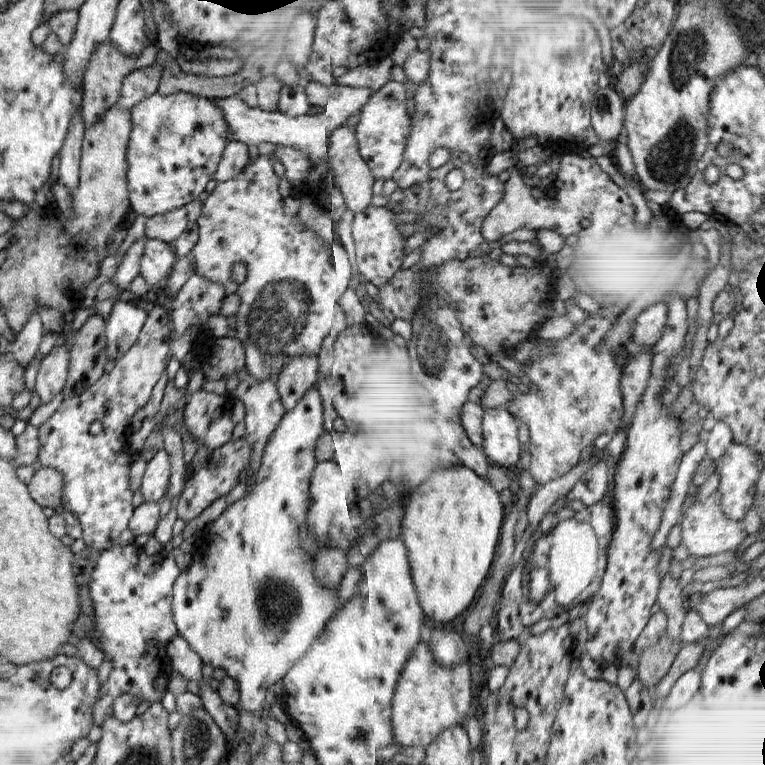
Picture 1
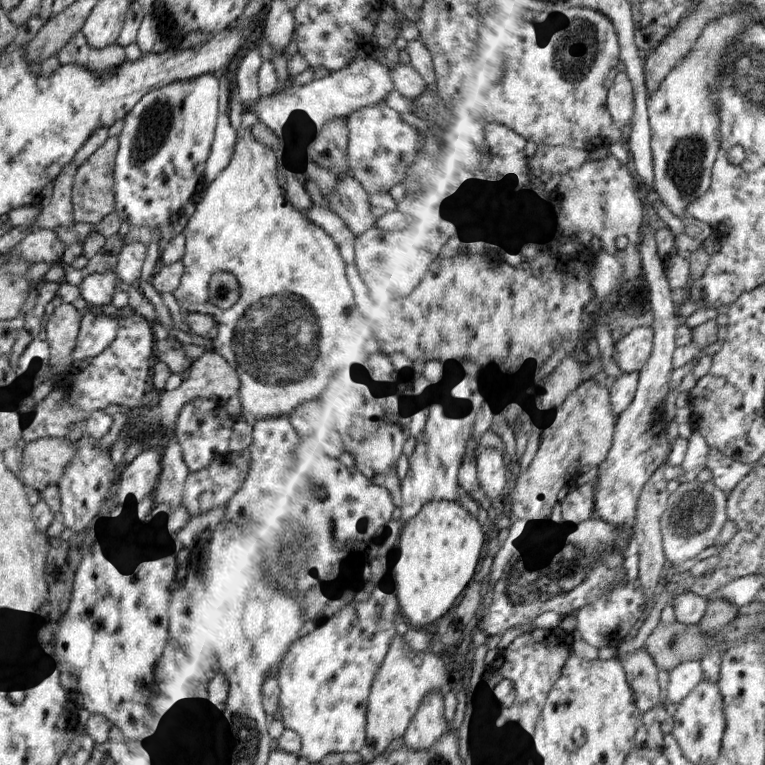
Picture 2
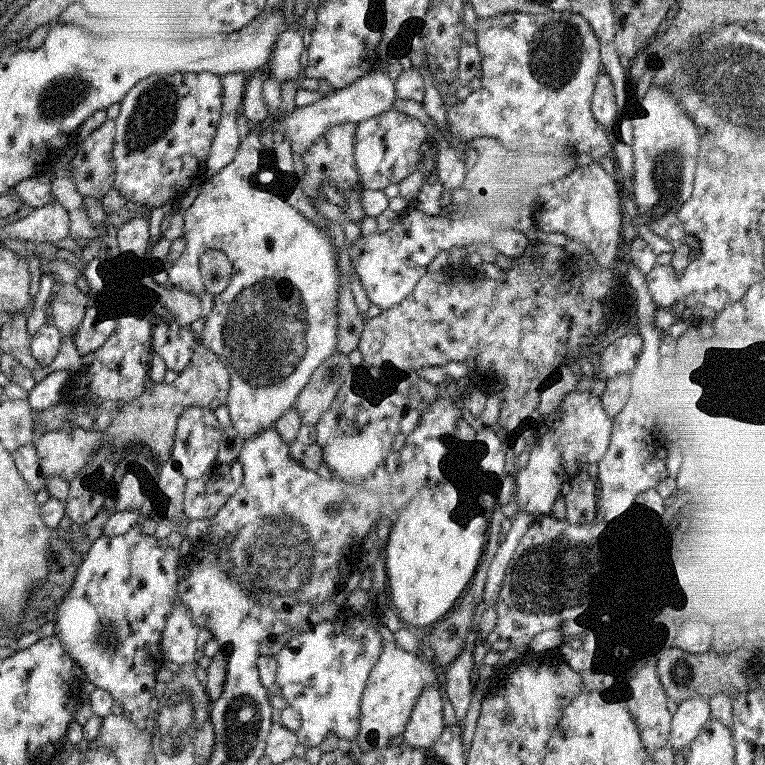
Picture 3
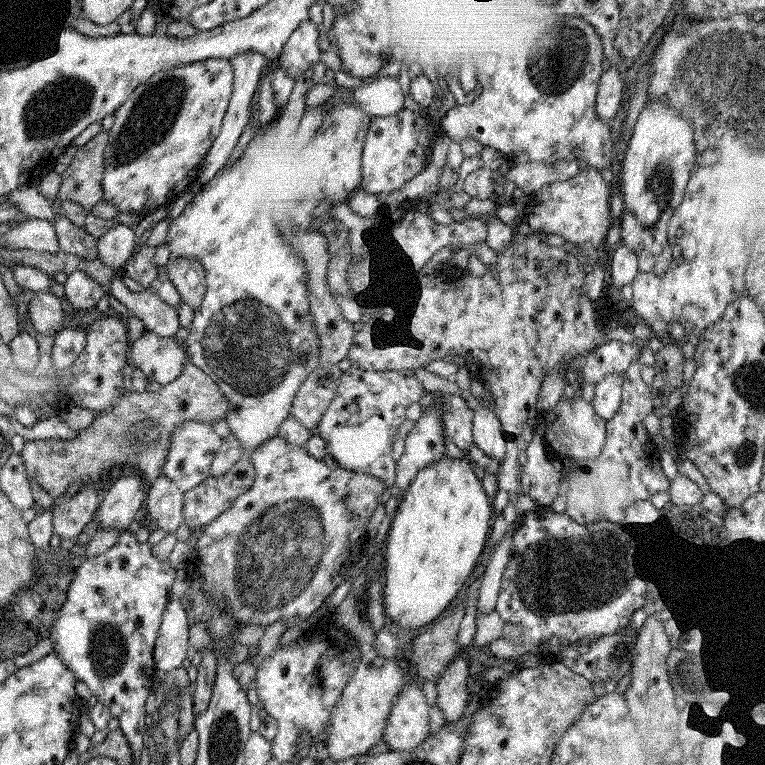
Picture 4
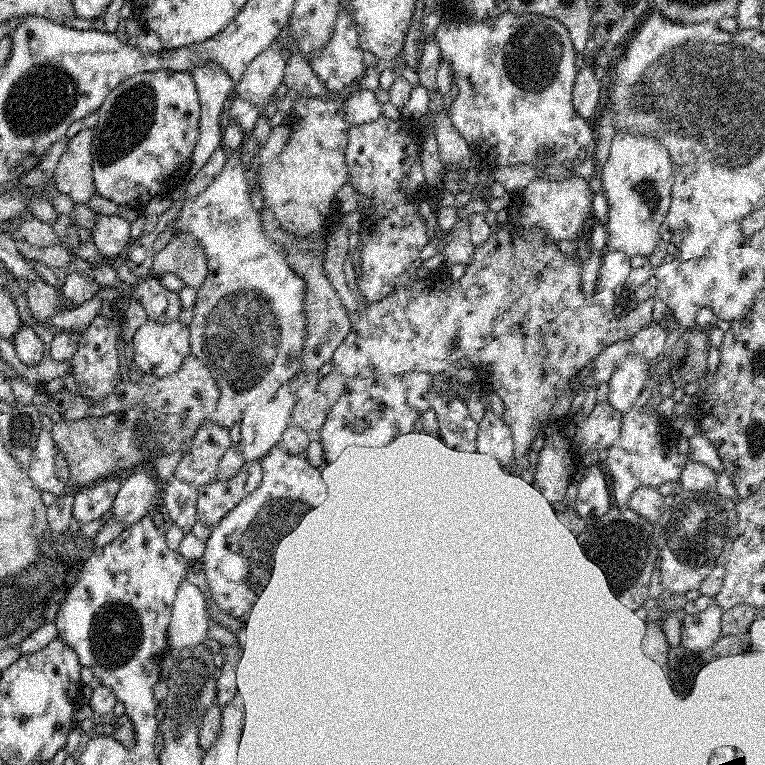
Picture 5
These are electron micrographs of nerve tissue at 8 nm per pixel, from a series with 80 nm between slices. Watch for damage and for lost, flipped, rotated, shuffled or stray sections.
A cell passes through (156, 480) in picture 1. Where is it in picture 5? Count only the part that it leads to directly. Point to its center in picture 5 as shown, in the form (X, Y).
(137, 494)

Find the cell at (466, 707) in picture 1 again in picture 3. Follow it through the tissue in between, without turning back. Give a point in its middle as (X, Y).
(392, 688)

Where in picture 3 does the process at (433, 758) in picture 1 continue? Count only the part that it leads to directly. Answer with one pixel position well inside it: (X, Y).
(426, 725)

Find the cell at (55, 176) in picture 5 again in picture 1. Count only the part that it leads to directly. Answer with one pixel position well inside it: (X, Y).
(53, 258)

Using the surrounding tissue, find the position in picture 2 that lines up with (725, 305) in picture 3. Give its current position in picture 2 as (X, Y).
(738, 298)

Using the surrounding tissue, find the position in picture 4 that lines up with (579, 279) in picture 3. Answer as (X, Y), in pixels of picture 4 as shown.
(572, 281)

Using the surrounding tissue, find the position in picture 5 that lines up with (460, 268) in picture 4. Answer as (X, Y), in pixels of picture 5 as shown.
(448, 271)

